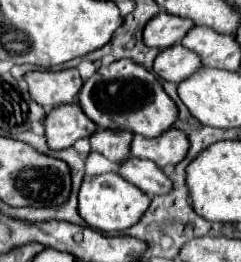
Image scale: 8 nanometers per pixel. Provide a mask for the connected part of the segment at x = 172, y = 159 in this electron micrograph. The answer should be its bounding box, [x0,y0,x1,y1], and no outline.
[130,128,188,166]

